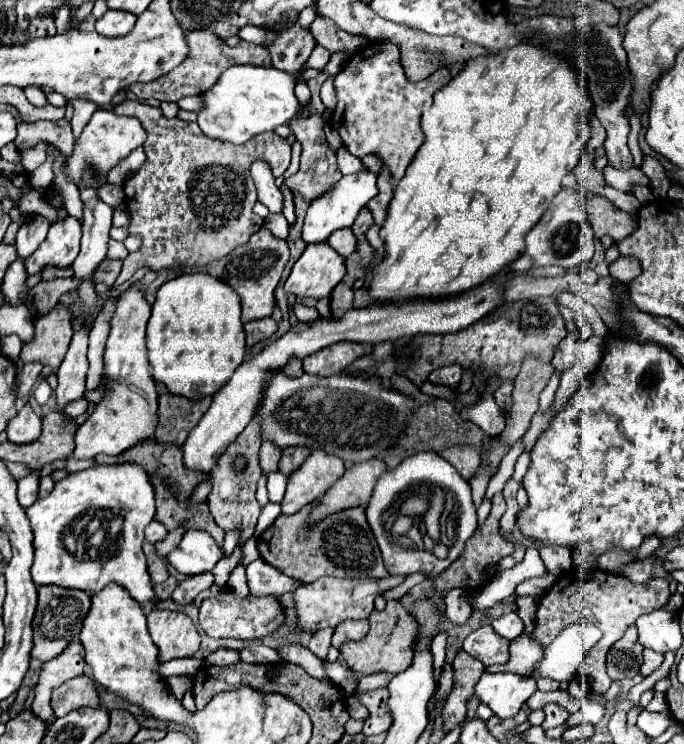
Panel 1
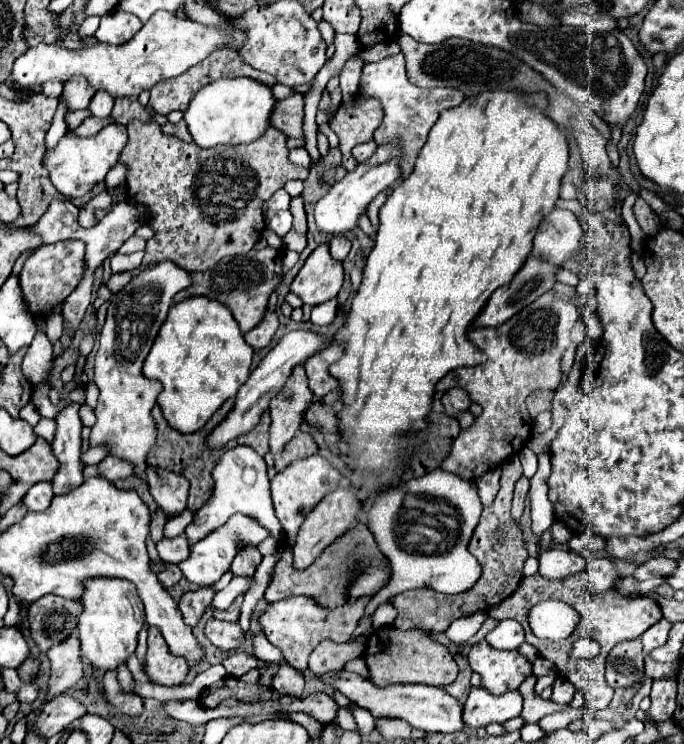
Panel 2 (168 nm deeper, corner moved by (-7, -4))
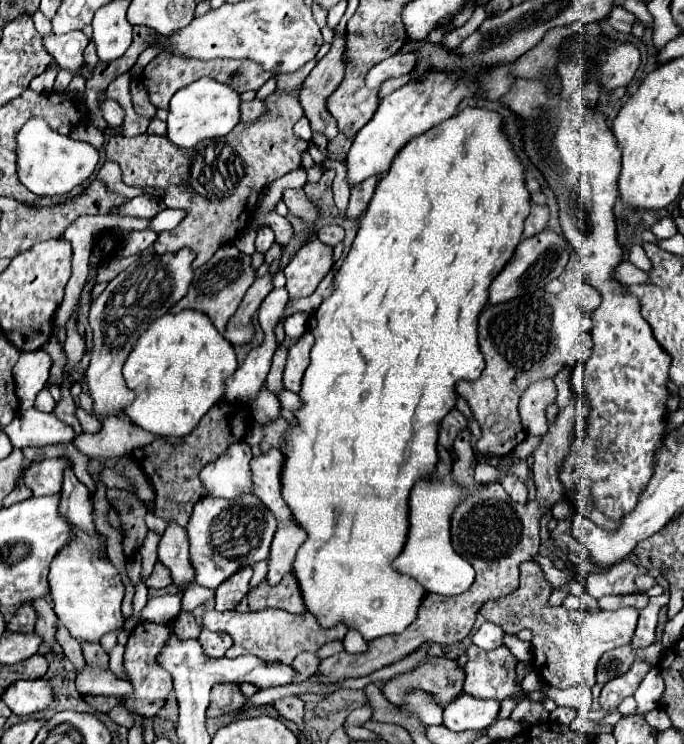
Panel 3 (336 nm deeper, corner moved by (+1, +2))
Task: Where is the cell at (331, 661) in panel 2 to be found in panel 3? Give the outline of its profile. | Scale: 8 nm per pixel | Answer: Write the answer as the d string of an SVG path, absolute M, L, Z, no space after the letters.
M300 653L300 655L296 657L296 661L292 663L292 669L300 675L300 677L298 677L298 683L302 683L302 681L306 681L308 677L312 677L312 675L316 673L318 665L320 665L320 659L318 659L314 653Z

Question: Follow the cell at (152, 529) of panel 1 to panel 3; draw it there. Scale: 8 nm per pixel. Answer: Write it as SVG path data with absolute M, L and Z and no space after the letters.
M170 523L166 527L166 533L162 535L158 545L158 559L170 569L172 585L176 585L178 589L184 589L194 581L194 569L190 563L188 537L184 527L176 523Z

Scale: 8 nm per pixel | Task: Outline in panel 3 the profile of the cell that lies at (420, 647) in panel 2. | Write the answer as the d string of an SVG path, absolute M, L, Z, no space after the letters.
M426 657L424 663L416 669L386 681L382 693L392 705L402 707L406 703L406 695L414 689L420 689L424 693L432 693L432 697L436 697L440 705L446 707L462 693L462 685L464 669L456 661L442 657Z

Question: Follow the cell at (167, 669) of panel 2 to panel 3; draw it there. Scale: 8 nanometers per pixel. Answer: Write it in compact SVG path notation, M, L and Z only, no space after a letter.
M138 623L134 631L128 637L126 651L124 651L124 675L132 683L134 691L124 697L114 697L114 695L100 695L100 697L84 697L96 711L108 713L116 705L126 707L130 713L136 713L140 717L156 717L158 711L164 707L164 703L170 697L172 691L172 677L168 677L168 671L164 671L156 657L160 655L160 649L164 647L164 641L170 637L170 627L166 625L156 625L156 623Z

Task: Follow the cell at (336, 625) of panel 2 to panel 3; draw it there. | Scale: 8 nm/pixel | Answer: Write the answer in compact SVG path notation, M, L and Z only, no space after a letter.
M264 609L264 611L256 611L256 613L250 613L250 611L248 613L204 611L202 627L210 629L210 631L224 631L234 639L232 649L226 651L228 659L250 653L250 655L256 655L258 659L266 661L266 663L278 661L284 665L290 665L298 657L298 653L302 653L302 651L314 653L330 641L342 641L346 631L348 631L344 625L336 625L332 629L322 629L310 613L292 615L292 613L286 613L282 609Z

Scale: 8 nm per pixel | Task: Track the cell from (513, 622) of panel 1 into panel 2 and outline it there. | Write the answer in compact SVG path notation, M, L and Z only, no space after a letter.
M500 621L496 629L486 635L486 641L496 649L518 649L524 643L524 629L516 621Z

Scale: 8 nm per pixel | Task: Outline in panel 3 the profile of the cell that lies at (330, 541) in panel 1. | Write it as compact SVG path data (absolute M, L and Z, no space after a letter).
M288 573L276 587L270 587L266 581L262 581L262 585L258 589L248 593L248 607L250 607L250 611L260 611L266 607L284 609L288 613L306 611L294 573Z

